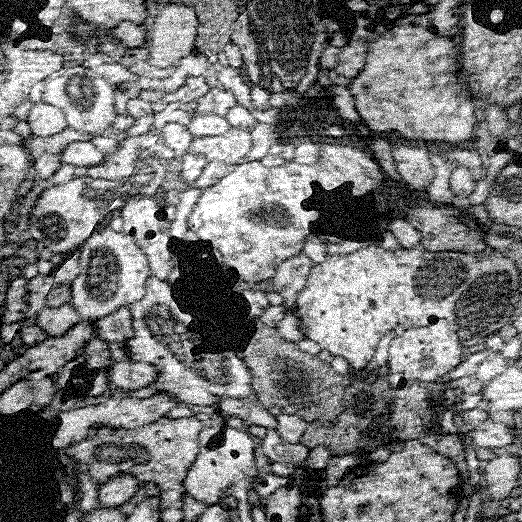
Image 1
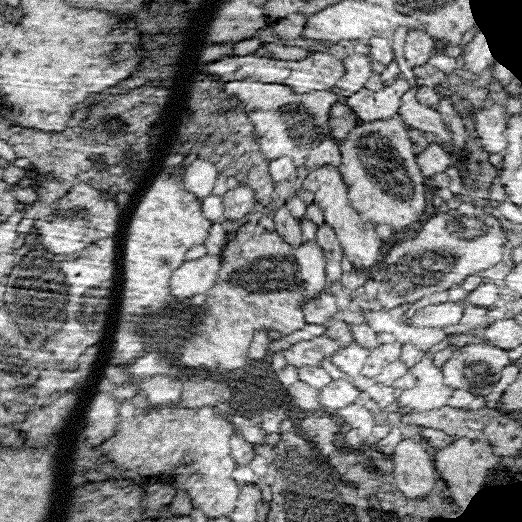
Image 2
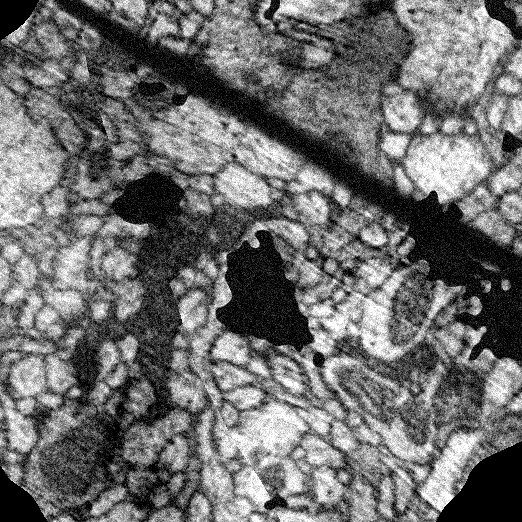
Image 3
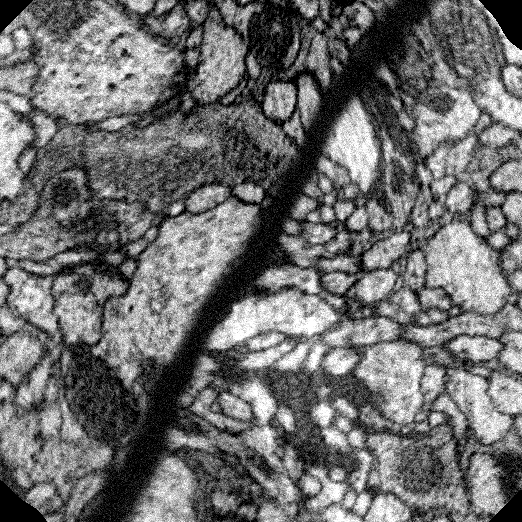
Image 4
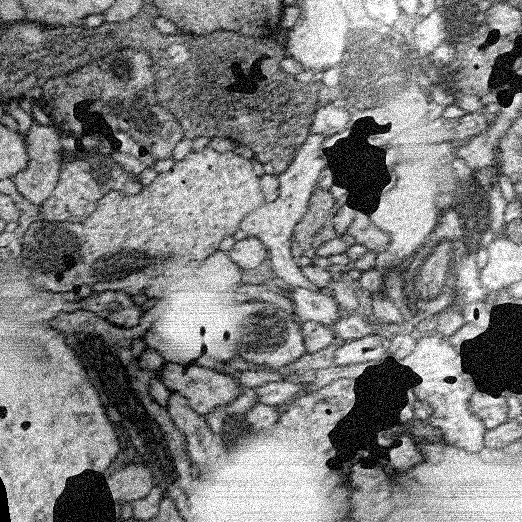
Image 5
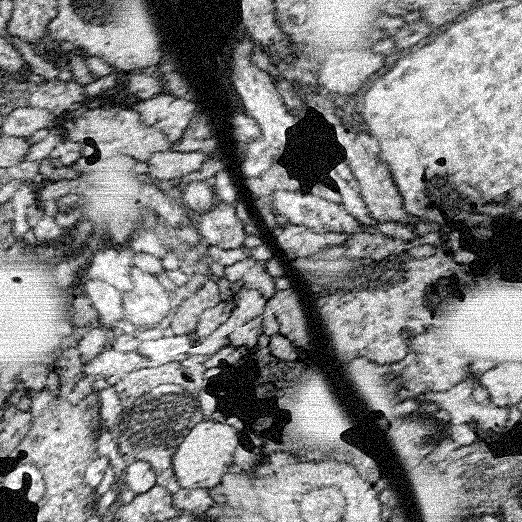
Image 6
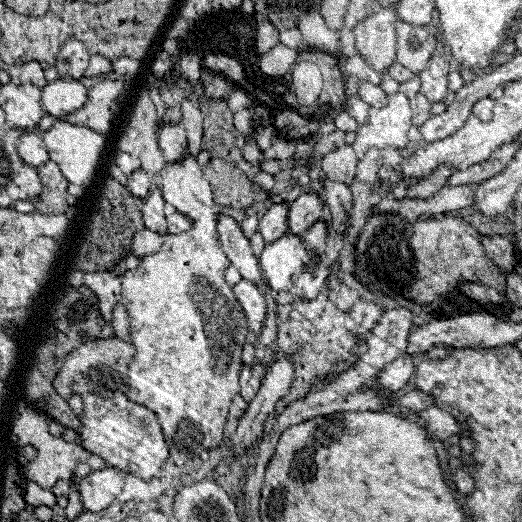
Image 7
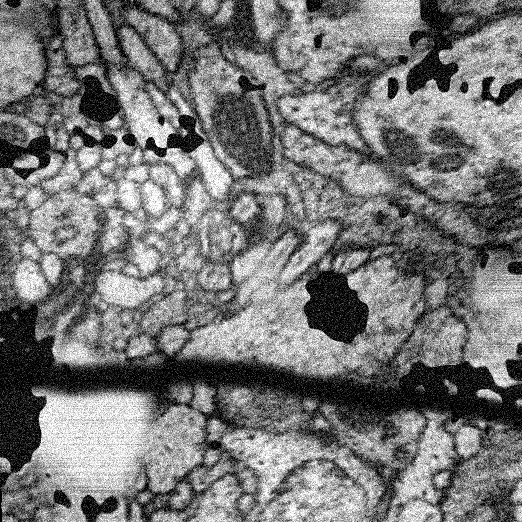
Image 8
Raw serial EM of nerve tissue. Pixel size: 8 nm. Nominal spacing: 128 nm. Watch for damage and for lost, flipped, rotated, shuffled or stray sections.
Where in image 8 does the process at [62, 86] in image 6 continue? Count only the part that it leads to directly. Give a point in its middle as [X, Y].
[71, 104]

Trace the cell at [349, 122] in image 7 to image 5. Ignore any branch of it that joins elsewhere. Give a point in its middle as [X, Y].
[400, 346]

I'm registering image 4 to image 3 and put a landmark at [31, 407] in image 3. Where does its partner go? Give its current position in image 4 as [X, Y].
[357, 510]

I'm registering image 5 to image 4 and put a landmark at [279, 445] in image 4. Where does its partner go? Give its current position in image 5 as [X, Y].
[188, 453]

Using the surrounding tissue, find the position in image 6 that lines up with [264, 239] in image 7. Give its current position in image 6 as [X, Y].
[244, 252]

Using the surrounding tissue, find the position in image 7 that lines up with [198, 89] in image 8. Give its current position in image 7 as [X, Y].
[424, 235]

